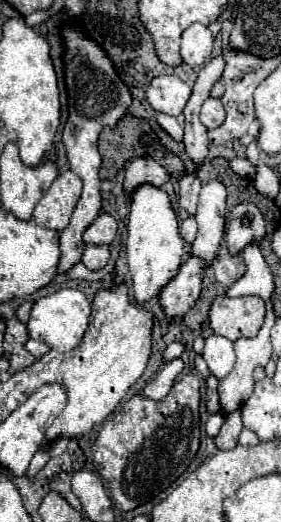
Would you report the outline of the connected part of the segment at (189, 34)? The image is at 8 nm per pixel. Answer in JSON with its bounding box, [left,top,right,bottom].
[181,23,213,67]

